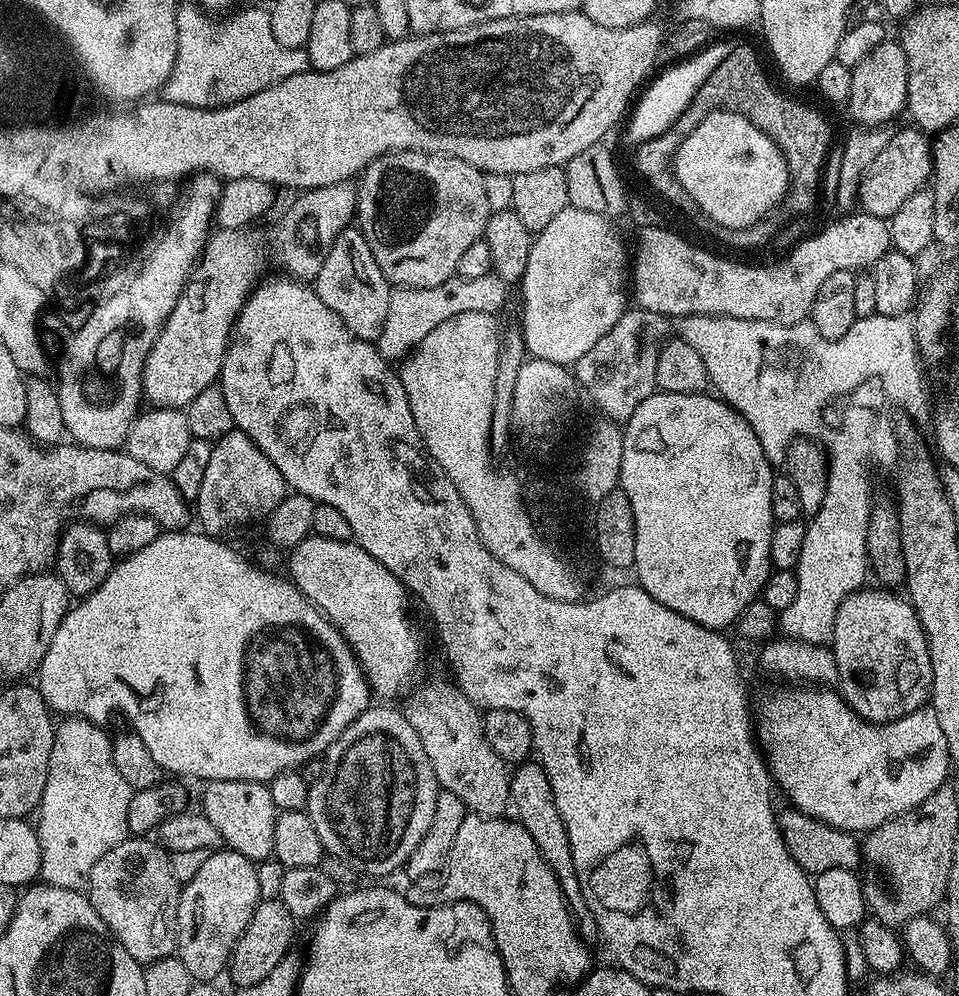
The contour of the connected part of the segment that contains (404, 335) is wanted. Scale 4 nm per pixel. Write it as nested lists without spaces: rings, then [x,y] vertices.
[[[495,274],[482,278],[462,278],[456,276],[429,288],[393,287],[390,294],[390,310],[386,310],[386,326],[382,326],[382,334],[374,341],[376,351],[383,360],[400,362],[407,357],[416,345],[434,330],[434,326],[442,326],[446,318],[454,318],[454,314],[467,312],[499,313],[499,308],[508,300],[509,285]]]

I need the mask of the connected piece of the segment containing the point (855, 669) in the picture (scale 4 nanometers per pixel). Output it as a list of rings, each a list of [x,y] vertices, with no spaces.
[[[865,586],[846,597],[834,618],[830,647],[840,675],[838,691],[869,724],[889,724],[917,712],[932,694],[926,634],[911,604],[896,595],[900,594]]]

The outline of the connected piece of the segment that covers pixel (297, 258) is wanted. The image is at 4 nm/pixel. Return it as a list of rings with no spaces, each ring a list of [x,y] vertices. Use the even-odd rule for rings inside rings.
[[[345,182],[334,186],[310,188],[299,193],[300,196],[284,212],[284,217],[276,224],[276,233],[272,236],[272,248],[276,251],[278,259],[284,263],[284,268],[289,277],[301,282],[315,281],[318,270],[322,268],[324,254],[327,248],[338,238],[338,234],[353,223],[356,215],[356,184]]]

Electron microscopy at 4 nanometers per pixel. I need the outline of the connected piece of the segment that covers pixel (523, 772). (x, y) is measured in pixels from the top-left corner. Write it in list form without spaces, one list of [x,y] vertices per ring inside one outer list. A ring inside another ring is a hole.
[[[525,762],[511,773],[512,799],[511,807],[516,808],[515,815],[518,823],[525,828],[534,838],[538,846],[540,856],[554,870],[554,874],[560,883],[560,889],[568,900],[568,907],[572,909],[573,917],[578,921],[578,931],[585,941],[592,942],[597,939],[596,919],[590,914],[590,910],[584,901],[584,895],[578,882],[578,874],[574,866],[574,854],[570,850],[570,838],[566,834],[566,826],[562,822],[562,814],[558,814],[558,806],[554,802],[554,790],[550,790],[550,778],[546,778],[544,769],[536,762]]]

